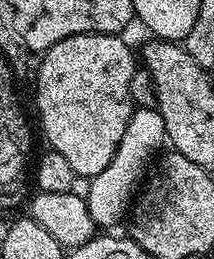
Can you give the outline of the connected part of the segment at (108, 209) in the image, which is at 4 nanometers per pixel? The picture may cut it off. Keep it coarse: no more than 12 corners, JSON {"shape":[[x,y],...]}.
{"shape":[[160,115],[133,116],[83,196],[98,227],[117,225],[166,144]]}

